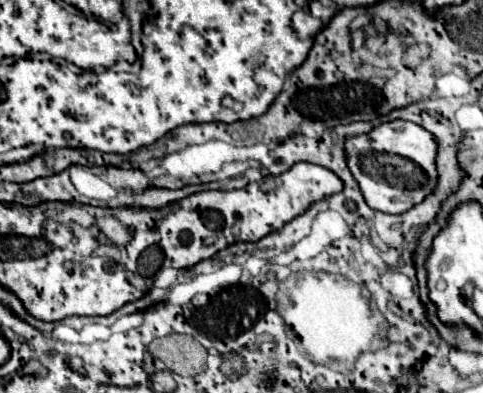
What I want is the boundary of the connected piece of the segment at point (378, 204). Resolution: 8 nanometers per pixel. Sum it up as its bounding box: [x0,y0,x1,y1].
[345,120,439,214]

